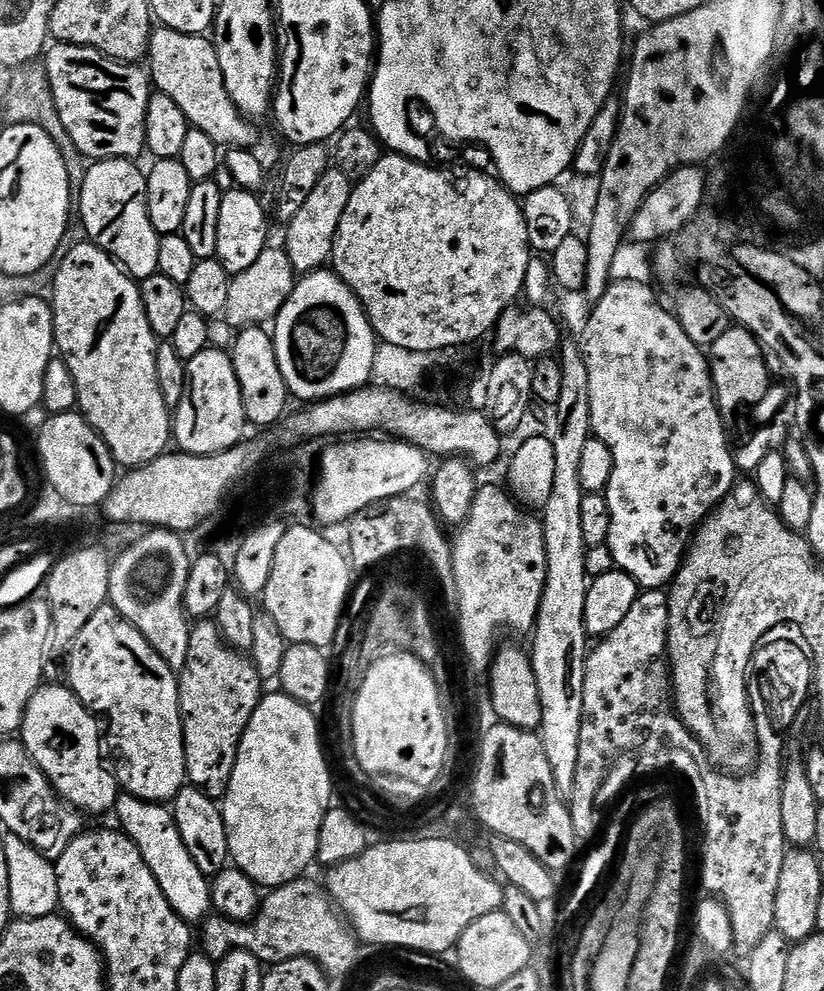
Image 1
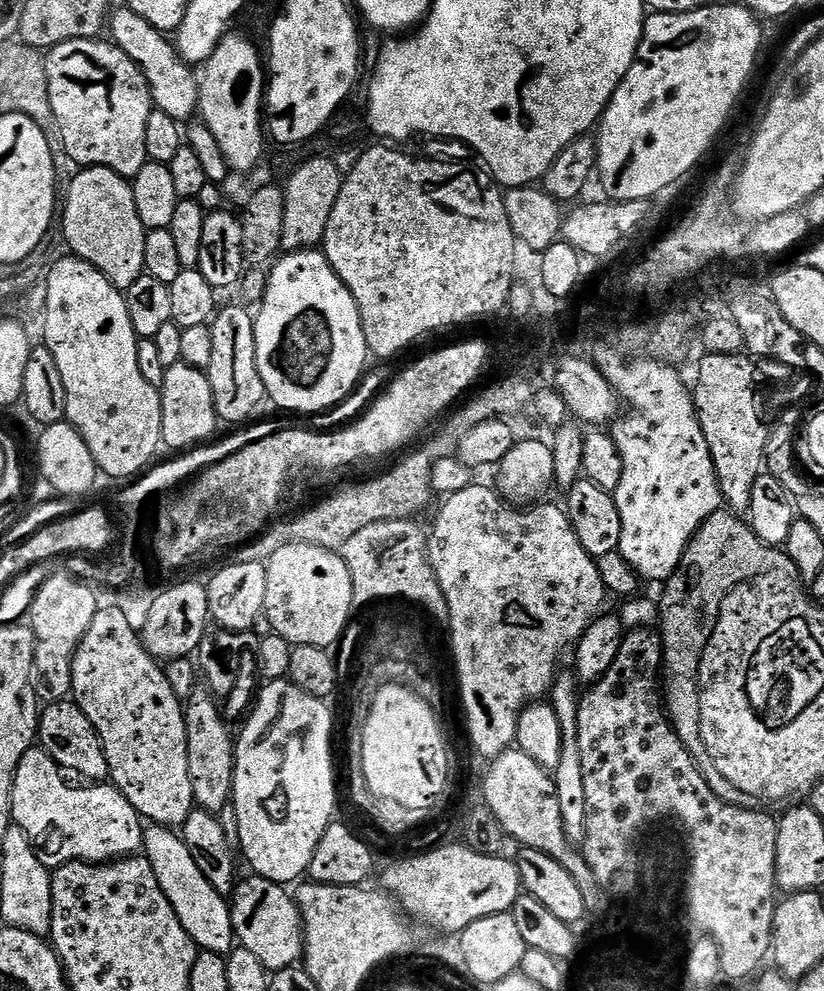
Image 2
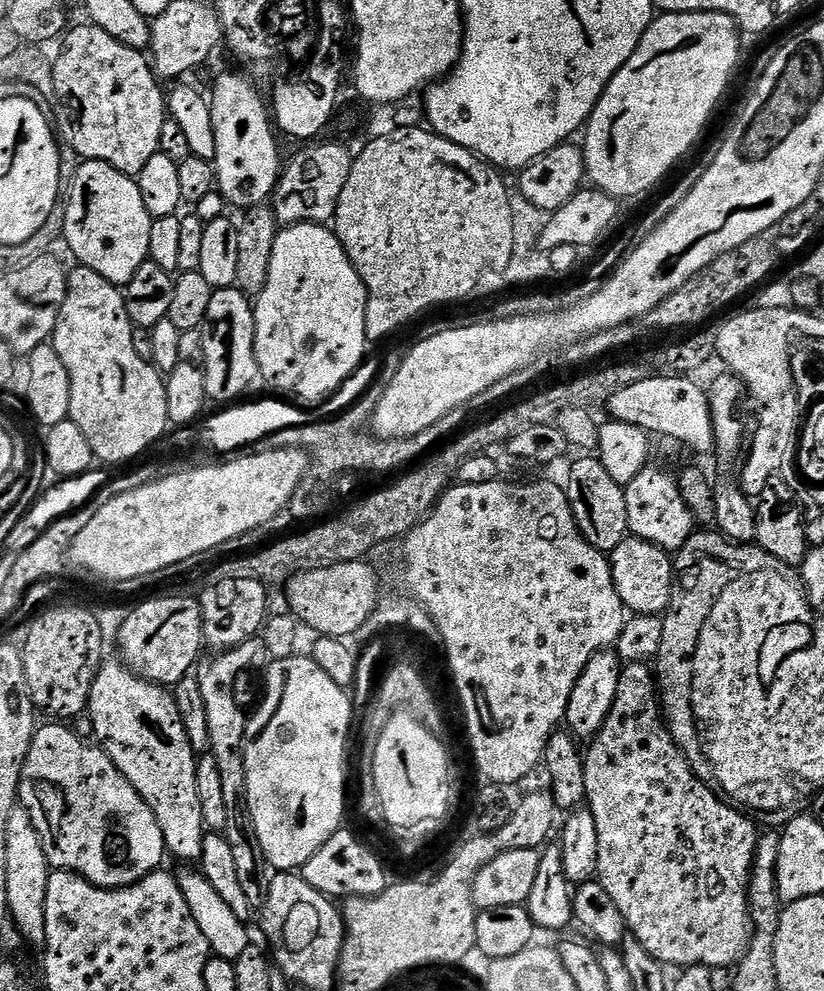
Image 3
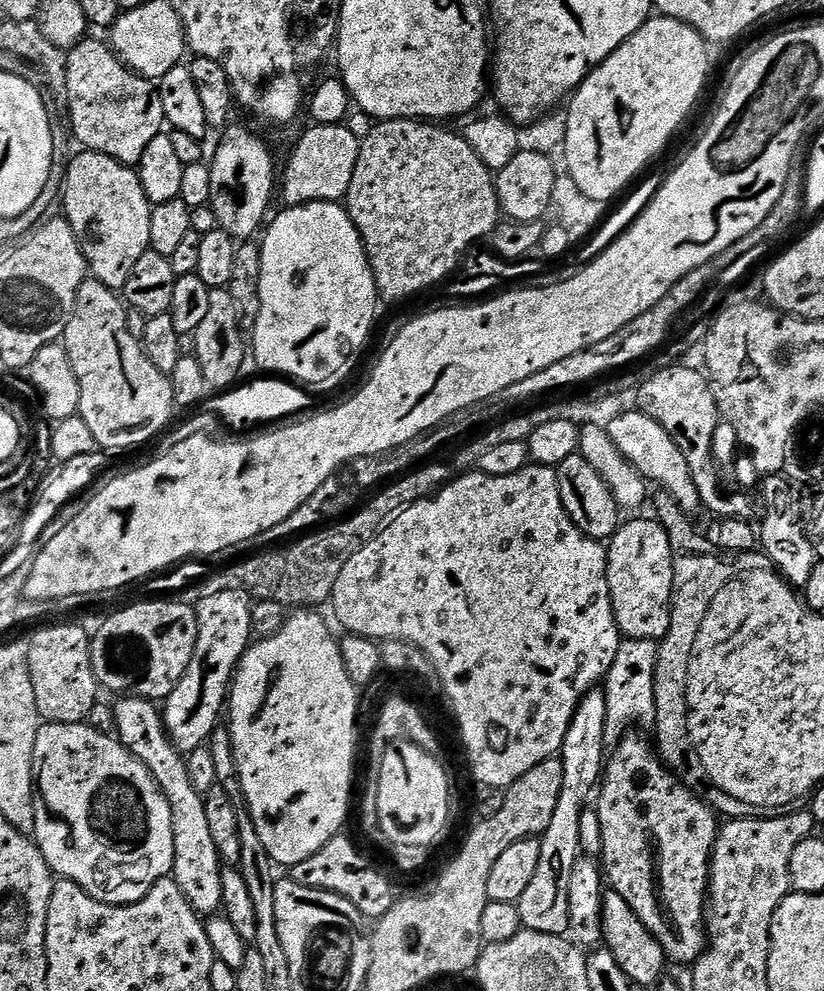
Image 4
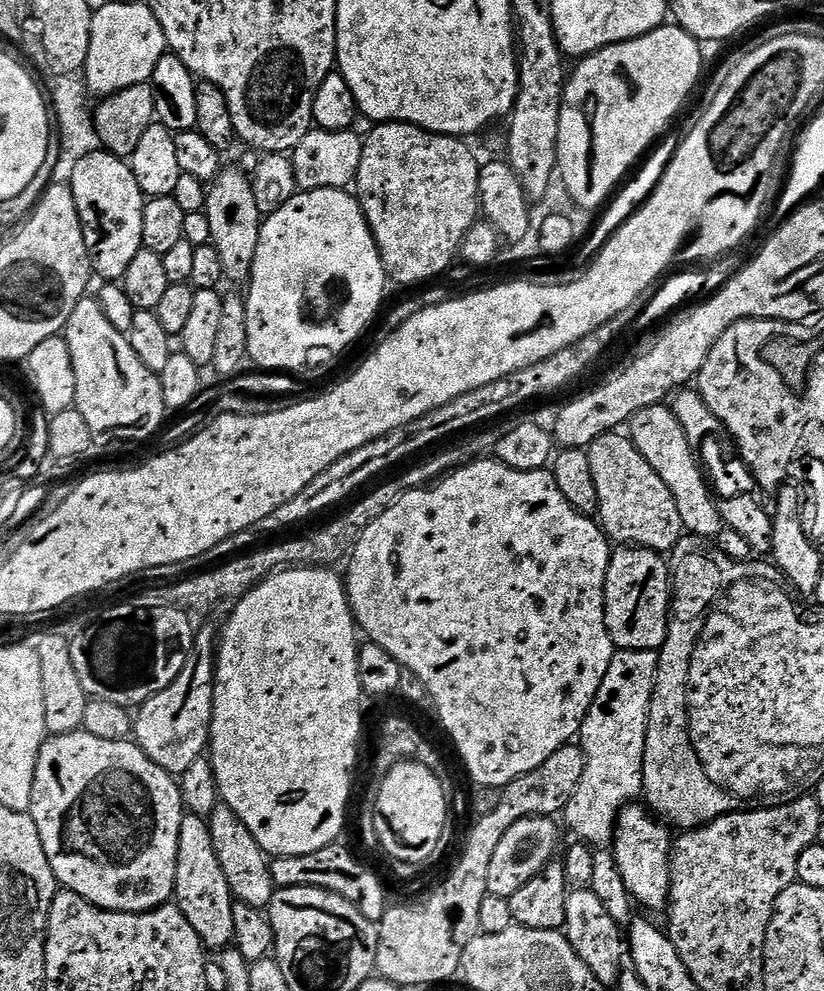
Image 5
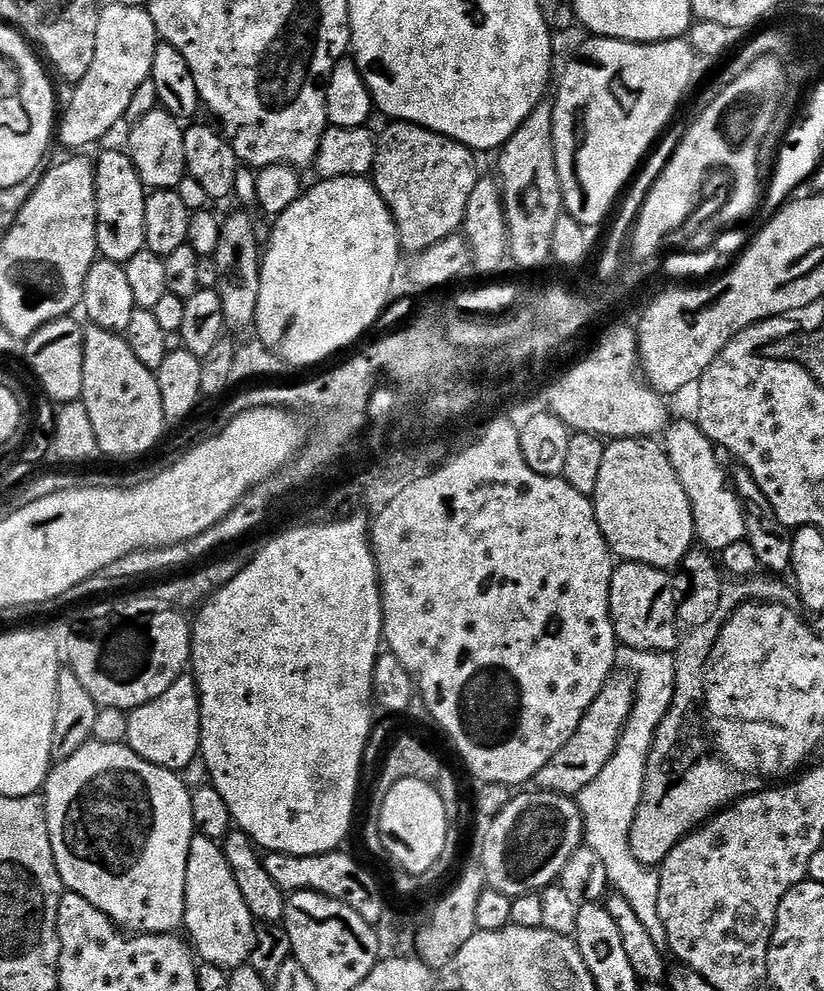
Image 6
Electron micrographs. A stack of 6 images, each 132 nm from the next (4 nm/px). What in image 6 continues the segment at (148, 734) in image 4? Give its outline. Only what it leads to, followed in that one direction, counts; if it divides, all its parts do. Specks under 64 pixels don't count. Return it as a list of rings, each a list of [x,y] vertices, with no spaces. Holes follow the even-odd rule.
[[[199,834],[192,837],[186,862],[186,898],[184,899],[183,931],[195,955],[205,964],[233,970],[252,959],[252,943],[256,941],[257,925],[238,882],[226,862],[223,847],[217,841]]]

